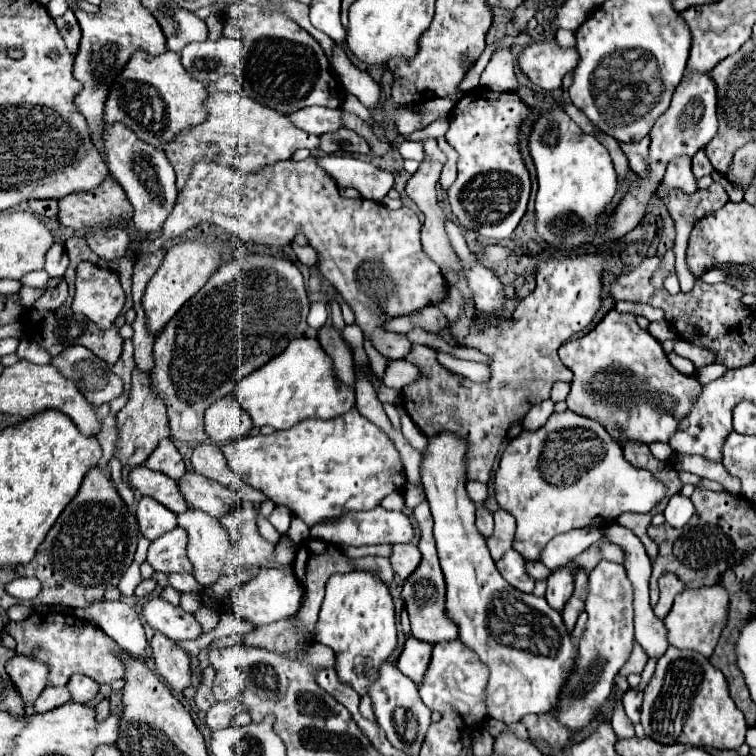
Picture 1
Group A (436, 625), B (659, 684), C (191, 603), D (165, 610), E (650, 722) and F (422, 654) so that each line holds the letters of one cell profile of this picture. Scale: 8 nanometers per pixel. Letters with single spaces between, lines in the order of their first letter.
A
B E
C
D
F

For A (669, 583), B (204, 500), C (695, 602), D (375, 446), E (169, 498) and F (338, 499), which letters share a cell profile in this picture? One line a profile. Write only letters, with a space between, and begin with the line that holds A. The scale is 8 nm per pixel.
A
B
C
D F
E

